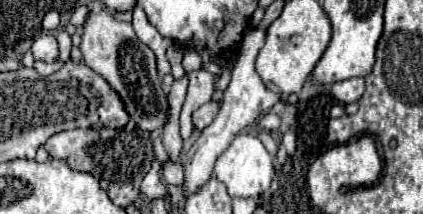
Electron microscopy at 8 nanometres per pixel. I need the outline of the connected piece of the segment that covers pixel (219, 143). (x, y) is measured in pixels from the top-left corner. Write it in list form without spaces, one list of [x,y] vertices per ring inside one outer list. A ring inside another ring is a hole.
[[[253,28],[245,34],[243,38],[243,44],[241,44],[241,52],[239,52],[239,58],[235,62],[235,68],[231,72],[231,82],[225,90],[225,96],[223,96],[223,106],[219,110],[219,114],[215,116],[215,120],[205,128],[201,130],[197,142],[191,146],[191,150],[187,152],[187,162],[185,162],[185,182],[181,184],[181,192],[183,196],[187,198],[189,194],[195,194],[197,190],[201,190],[201,186],[211,178],[213,174],[213,166],[217,162],[217,158],[229,148],[229,142],[249,124],[255,124],[255,120],[267,112],[277,100],[281,100],[279,94],[275,92],[269,92],[265,88],[265,84],[261,82],[259,74],[255,72],[255,58],[257,58],[257,52],[259,48],[263,46],[265,42],[265,30],[259,30],[259,28]]]

